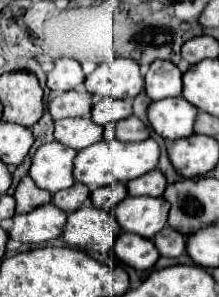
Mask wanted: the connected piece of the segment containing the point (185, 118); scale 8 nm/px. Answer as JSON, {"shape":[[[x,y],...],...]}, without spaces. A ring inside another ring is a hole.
{"shape":[[[183,96],[163,98],[147,106],[147,118],[151,128],[165,140],[177,140],[193,134],[197,108]]]}

